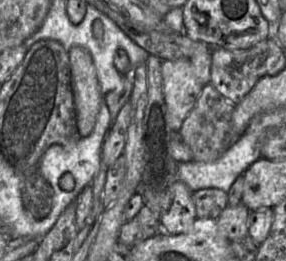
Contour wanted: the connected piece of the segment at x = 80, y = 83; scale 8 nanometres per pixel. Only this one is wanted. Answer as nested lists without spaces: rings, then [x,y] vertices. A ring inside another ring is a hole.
[[[72,46],[68,55],[77,127],[80,136],[87,137],[94,129],[102,102],[97,71],[85,48]]]

